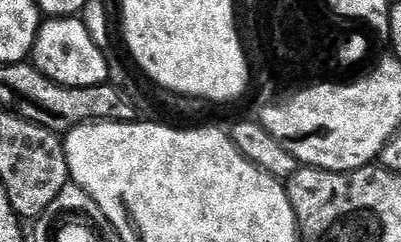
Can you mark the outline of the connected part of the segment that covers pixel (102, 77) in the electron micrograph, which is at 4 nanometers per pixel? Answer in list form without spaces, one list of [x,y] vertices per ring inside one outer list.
[[[57,16],[41,23],[32,47],[31,63],[43,76],[56,84],[71,88],[98,86],[109,79],[108,60],[105,49],[95,45],[90,30],[83,19],[74,16]]]

